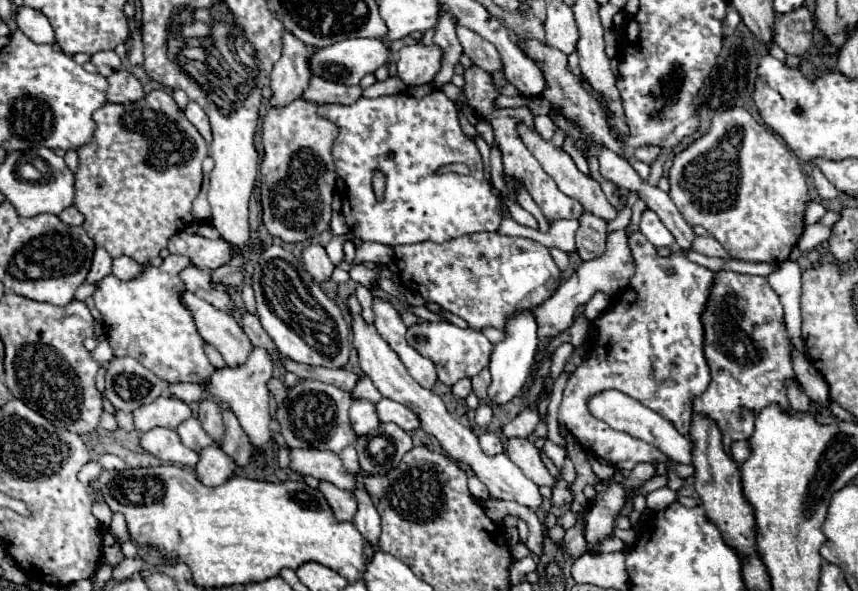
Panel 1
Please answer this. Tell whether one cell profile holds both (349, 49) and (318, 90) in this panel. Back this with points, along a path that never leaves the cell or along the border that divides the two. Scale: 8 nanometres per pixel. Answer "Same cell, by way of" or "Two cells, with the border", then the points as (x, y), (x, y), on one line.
Two cells, with the border (313, 75), (321, 76), (322, 78), (328, 79), (330, 82), (337, 82), (348, 86), (359, 85)

